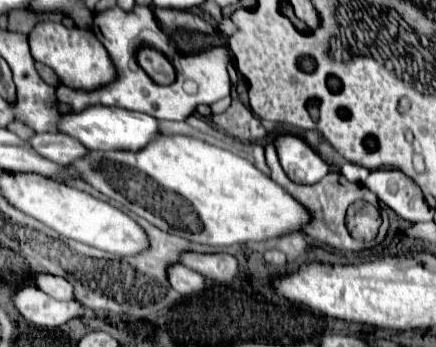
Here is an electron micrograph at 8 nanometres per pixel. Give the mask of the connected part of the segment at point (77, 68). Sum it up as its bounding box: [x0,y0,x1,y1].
[29,21,117,91]

